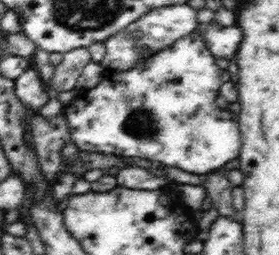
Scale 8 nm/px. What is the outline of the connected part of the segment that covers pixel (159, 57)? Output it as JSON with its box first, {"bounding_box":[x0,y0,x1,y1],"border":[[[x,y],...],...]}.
{"bounding_box":[63,32,241,175],"border":[[[197,32],[177,40],[165,49],[160,49],[158,54],[148,58],[148,60],[140,60],[136,62],[130,70],[124,70],[120,72],[108,72],[107,76],[100,86],[83,91],[71,105],[66,105],[63,114],[70,127],[70,135],[72,136],[72,142],[79,148],[79,150],[91,152],[91,153],[104,153],[115,154],[118,156],[138,156],[138,158],[148,158],[153,163],[160,162],[163,166],[176,167],[177,169],[184,170],[186,172],[198,175],[205,175],[210,173],[211,170],[218,170],[224,167],[226,162],[239,158],[241,151],[241,135],[239,128],[239,120],[236,114],[232,114],[229,110],[220,109],[216,105],[216,97],[219,94],[219,88],[223,82],[220,81],[220,73],[222,71],[223,64],[210,53],[210,49],[206,46],[206,41],[202,35]]]}

